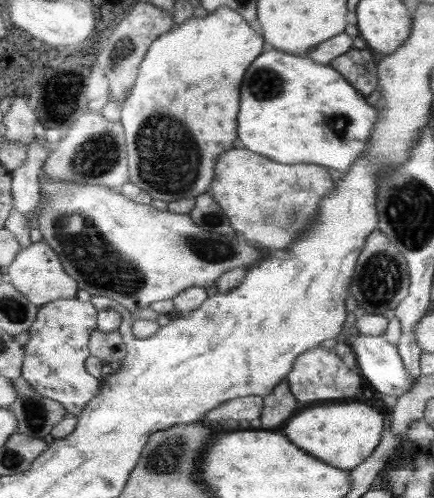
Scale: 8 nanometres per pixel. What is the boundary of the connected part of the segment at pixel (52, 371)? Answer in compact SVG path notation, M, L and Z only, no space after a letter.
M78 298L57 299L39 307L36 319L32 323L29 340L25 344L26 357L21 369L21 376L41 396L61 403L69 414L78 417L84 406L100 391L101 380L86 371L86 359L90 357L89 337L97 329L97 313L91 302L84 302Z

